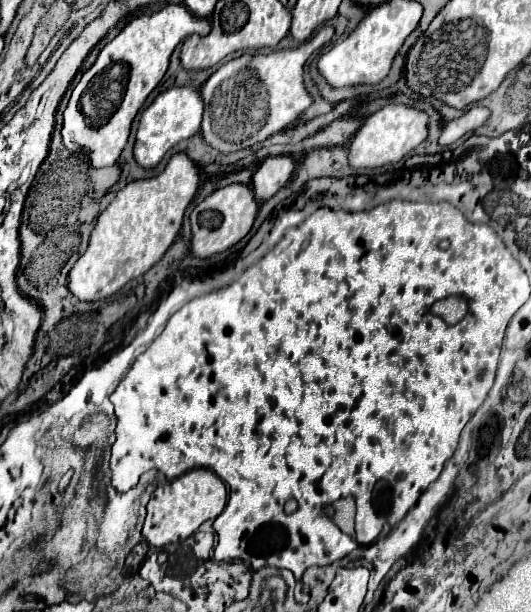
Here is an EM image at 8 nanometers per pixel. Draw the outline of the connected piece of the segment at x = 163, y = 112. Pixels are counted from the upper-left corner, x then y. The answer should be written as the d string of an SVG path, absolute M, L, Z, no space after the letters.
M174 86L156 96L156 100L144 108L138 124L138 134L134 142L134 160L142 168L154 168L160 164L162 156L178 142L198 134L202 120L202 98L192 86Z

